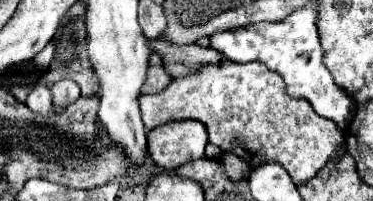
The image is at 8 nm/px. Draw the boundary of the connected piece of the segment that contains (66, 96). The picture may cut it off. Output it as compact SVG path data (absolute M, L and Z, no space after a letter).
M61 79L57 81L53 87L51 87L51 93L53 93L53 105L57 109L63 109L71 103L75 103L79 99L79 85L71 79Z

